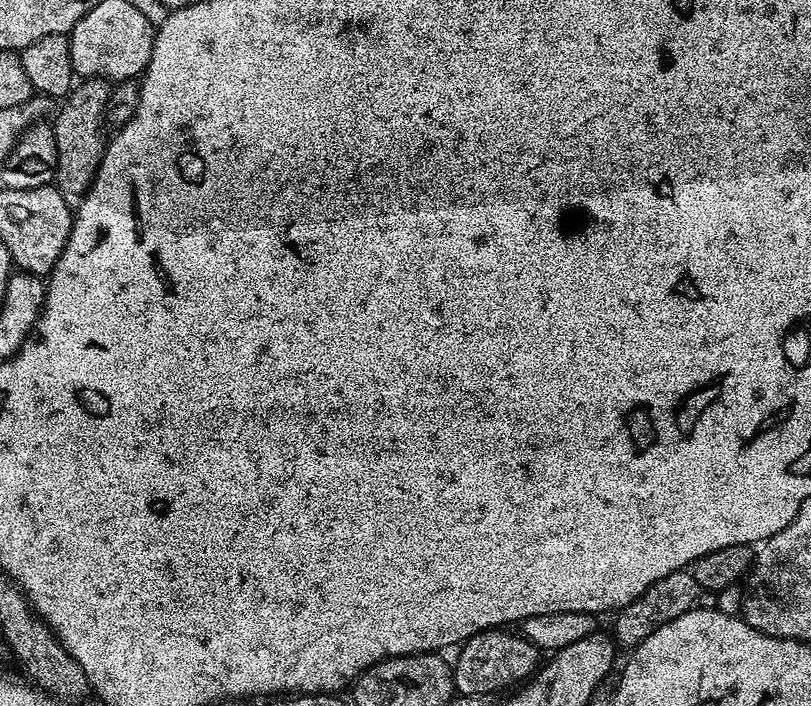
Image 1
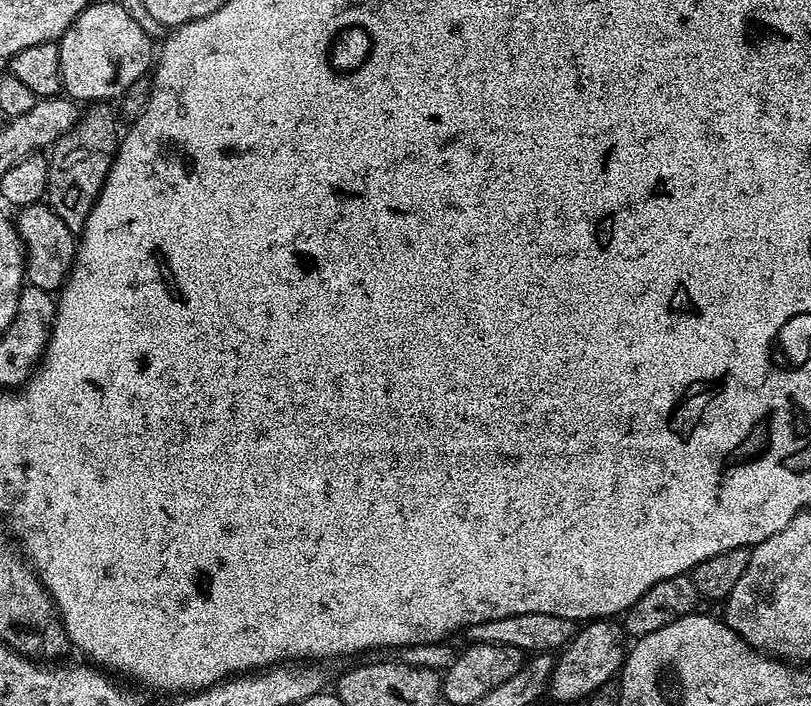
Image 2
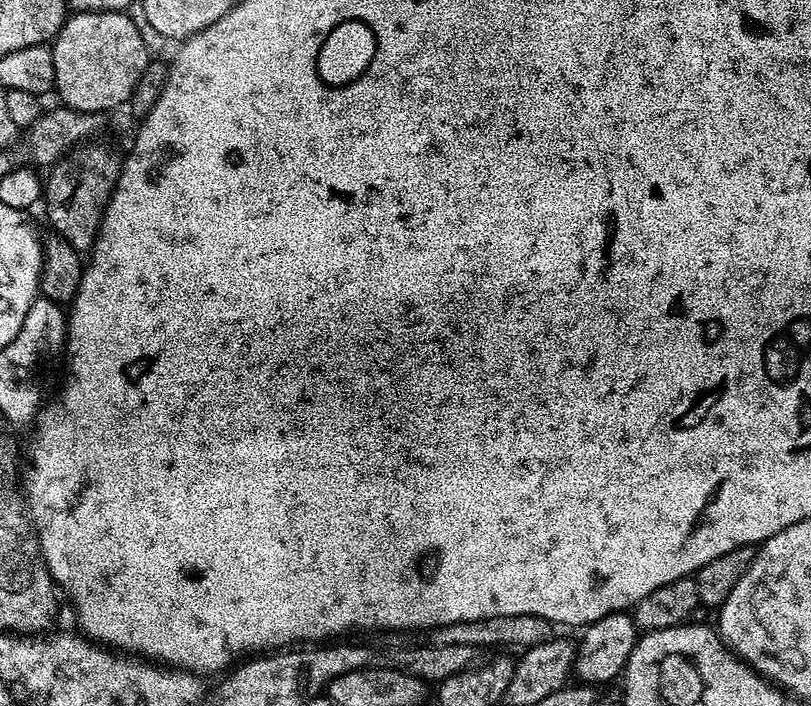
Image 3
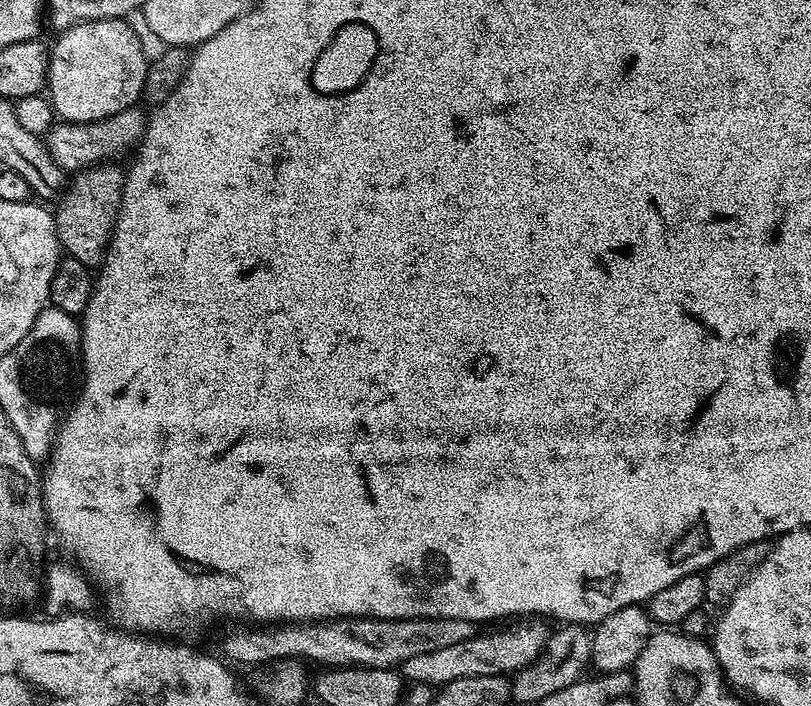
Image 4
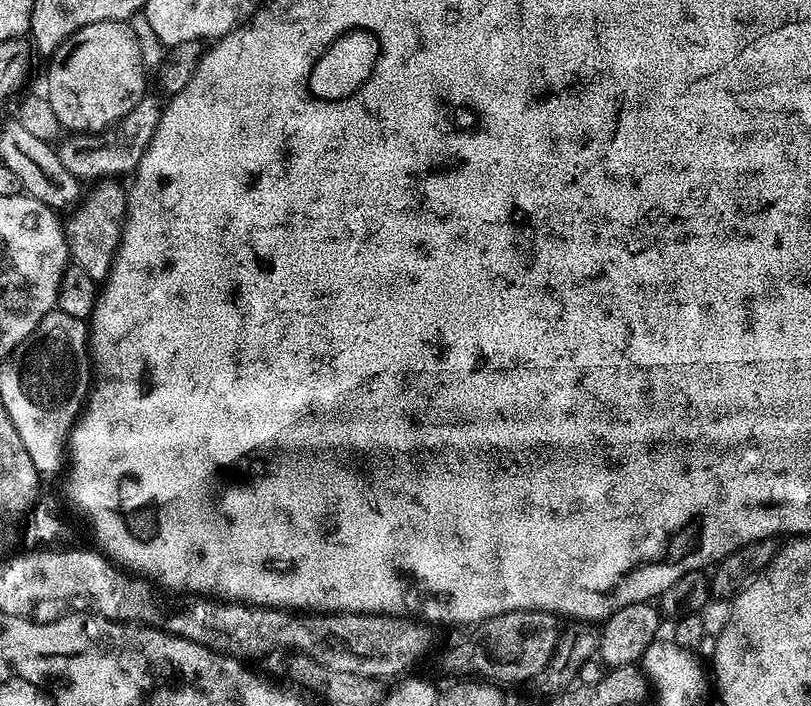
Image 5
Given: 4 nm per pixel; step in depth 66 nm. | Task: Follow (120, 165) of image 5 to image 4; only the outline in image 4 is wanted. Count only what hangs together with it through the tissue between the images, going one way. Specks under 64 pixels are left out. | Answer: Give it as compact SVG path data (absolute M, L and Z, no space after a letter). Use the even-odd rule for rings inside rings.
M140 106L127 108L110 118L94 122L56 122L46 133L46 147L59 168L63 168L65 173L75 174L82 168L91 168L94 164L111 161L119 152L131 153L144 137L145 123L146 112Z

